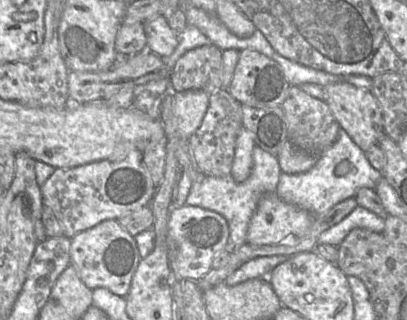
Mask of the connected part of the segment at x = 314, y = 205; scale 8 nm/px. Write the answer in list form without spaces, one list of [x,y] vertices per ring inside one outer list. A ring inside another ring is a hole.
[[[340,127],[337,140],[320,154],[316,164],[311,169],[297,174],[281,172],[274,192],[281,200],[319,216],[326,213],[337,203],[349,197],[354,197],[360,188],[374,189],[382,177],[382,171],[372,167],[366,153]],[[344,160],[349,161],[350,170],[345,175],[339,175],[336,172],[336,167]]]

